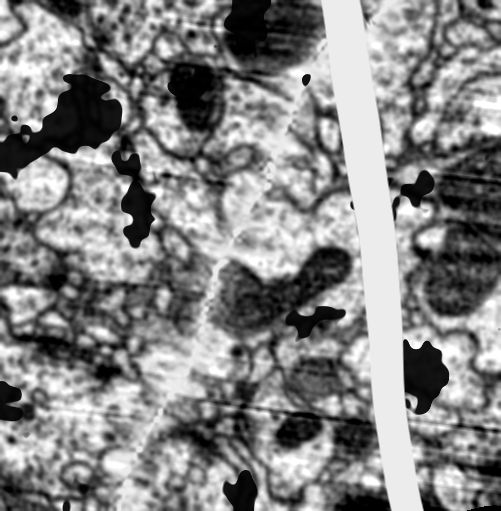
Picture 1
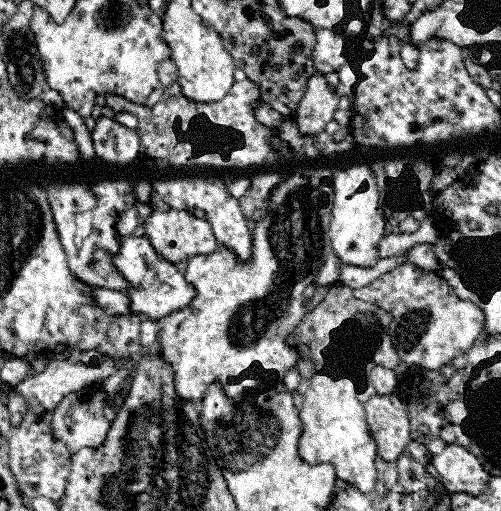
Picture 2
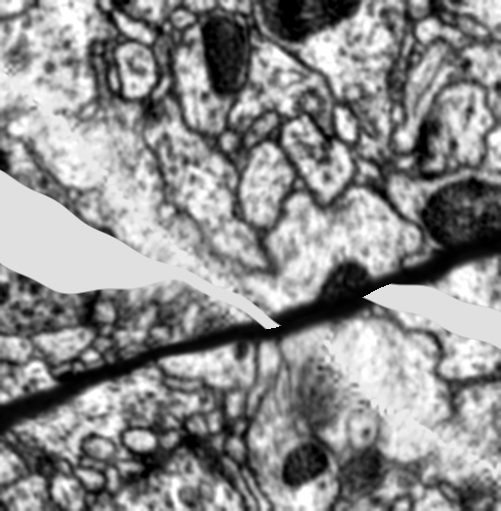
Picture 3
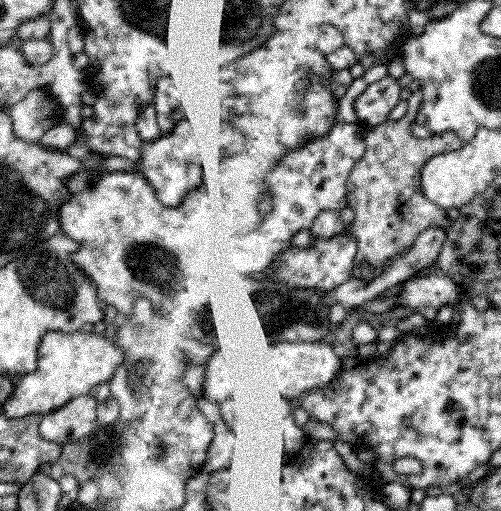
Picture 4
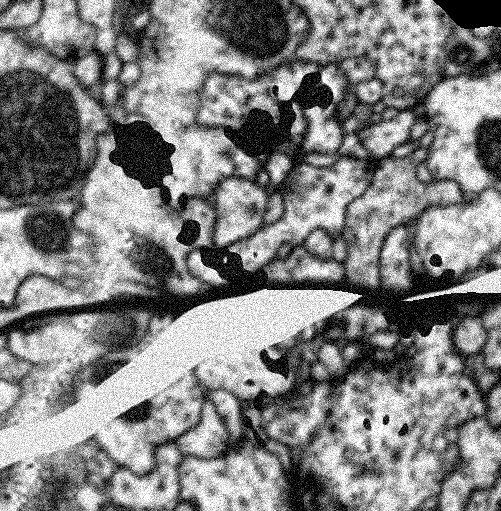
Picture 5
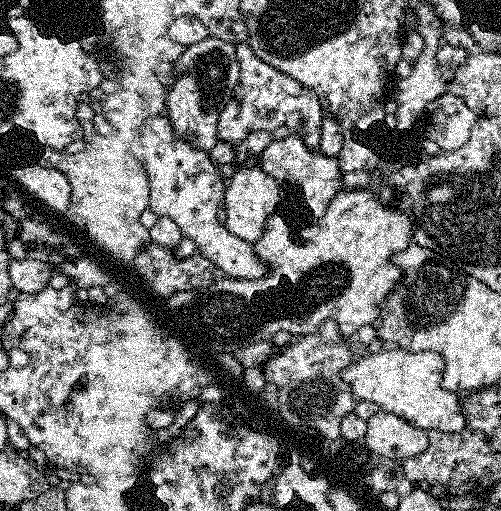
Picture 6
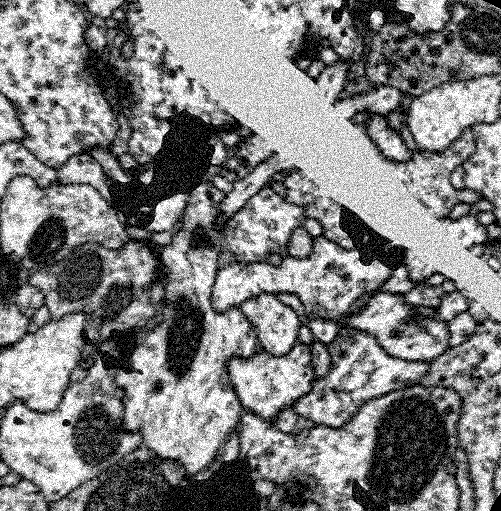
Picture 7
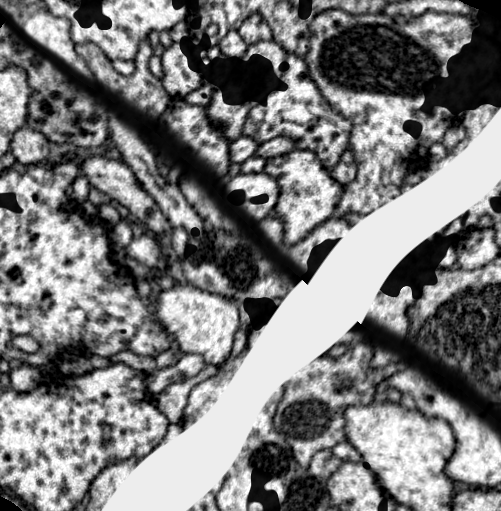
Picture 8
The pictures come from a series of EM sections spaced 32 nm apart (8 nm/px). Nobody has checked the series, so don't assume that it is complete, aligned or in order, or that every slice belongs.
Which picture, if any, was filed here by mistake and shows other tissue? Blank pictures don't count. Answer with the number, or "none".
none

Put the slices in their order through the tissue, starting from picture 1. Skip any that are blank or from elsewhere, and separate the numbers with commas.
1, 3, 2, 6, 4, 8, 7, 5

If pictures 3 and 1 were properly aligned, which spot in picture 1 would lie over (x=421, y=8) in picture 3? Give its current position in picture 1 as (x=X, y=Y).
(x=450, y=12)

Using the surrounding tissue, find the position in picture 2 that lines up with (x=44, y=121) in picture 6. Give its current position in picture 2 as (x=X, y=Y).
(x=132, y=64)

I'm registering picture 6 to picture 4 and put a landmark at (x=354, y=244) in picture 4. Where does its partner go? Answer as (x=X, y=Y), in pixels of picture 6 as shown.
(x=135, y=251)

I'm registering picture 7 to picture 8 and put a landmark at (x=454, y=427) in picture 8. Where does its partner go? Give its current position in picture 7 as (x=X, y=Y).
(x=51, y=413)

